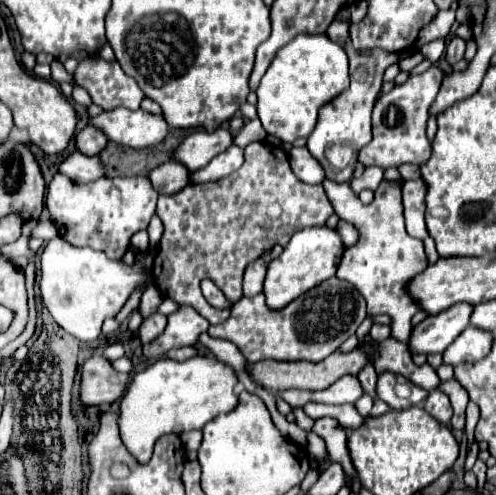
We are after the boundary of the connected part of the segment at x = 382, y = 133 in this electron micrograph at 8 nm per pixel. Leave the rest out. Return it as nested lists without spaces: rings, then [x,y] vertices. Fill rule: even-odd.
[[[432,65],[422,75],[412,75],[406,83],[396,85],[392,91],[378,97],[372,113],[372,131],[374,139],[360,151],[358,161],[364,167],[400,167],[404,163],[412,165],[424,165],[432,155],[430,139],[426,137],[426,121],[430,117],[430,105],[434,103],[434,97],[438,95],[438,89],[442,85],[442,69]]]

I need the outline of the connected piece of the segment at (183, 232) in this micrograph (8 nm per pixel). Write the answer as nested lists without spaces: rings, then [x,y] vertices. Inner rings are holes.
[[[256,141],[246,147],[246,161],[244,165],[234,171],[232,175],[212,181],[212,183],[198,183],[188,185],[180,193],[174,195],[160,195],[156,215],[164,223],[164,235],[154,257],[154,283],[162,291],[164,297],[170,297],[178,303],[186,303],[194,307],[210,325],[218,325],[228,319],[228,309],[214,309],[204,301],[200,291],[202,279],[212,279],[230,301],[238,301],[242,297],[242,273],[248,263],[254,263],[266,249],[274,245],[286,247],[290,237],[310,225],[324,225],[326,219],[334,213],[324,187],[322,185],[308,185],[302,183],[290,169],[288,155],[282,147],[274,147],[266,141]]]

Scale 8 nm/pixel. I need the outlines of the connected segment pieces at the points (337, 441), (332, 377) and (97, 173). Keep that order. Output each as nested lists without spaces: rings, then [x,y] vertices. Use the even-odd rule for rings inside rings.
[[[330,417],[316,419],[316,425],[314,425],[312,431],[318,433],[326,441],[328,455],[344,467],[344,471],[346,471],[346,475],[350,479],[354,479],[356,477],[356,469],[354,469],[352,459],[350,459],[350,453],[348,453],[346,433],[338,427],[338,421],[336,419],[330,419]]]
[[[356,347],[356,349],[348,351],[348,353],[336,351],[330,357],[326,357],[326,361],[318,361],[318,363],[310,363],[310,361],[272,361],[272,359],[266,359],[266,361],[254,363],[250,373],[252,373],[254,381],[260,383],[268,391],[286,391],[286,389],[310,389],[310,391],[316,391],[316,389],[330,387],[342,375],[358,375],[368,363],[370,363],[370,355],[364,349]]]
[[[70,153],[58,167],[60,173],[66,173],[74,183],[92,183],[104,177],[104,167],[98,155],[88,157],[84,153]]]

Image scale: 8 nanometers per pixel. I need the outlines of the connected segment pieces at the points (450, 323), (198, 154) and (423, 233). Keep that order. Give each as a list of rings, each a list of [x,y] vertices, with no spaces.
[[[452,305],[450,309],[430,315],[412,329],[408,347],[412,353],[444,353],[444,349],[470,325],[470,313],[474,305]]]
[[[216,129],[212,133],[198,131],[188,135],[182,145],[176,149],[174,159],[184,163],[190,171],[198,171],[206,167],[210,159],[214,159],[218,153],[226,151],[234,143],[234,135],[230,129]]]
[[[420,179],[406,181],[402,187],[404,193],[404,217],[406,229],[412,237],[426,239],[428,231],[424,225],[424,211],[426,211],[426,183]]]

